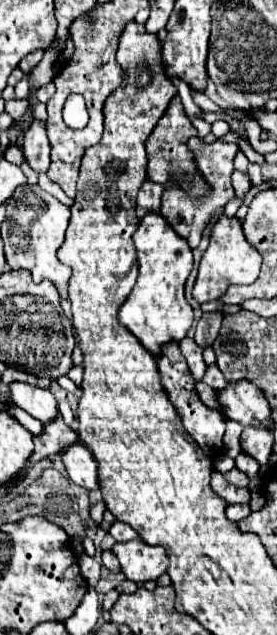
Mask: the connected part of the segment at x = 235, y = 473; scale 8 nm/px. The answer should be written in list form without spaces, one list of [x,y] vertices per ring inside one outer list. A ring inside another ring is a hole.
[[[236,467],[224,474],[224,478],[235,486],[248,487],[248,477]]]

